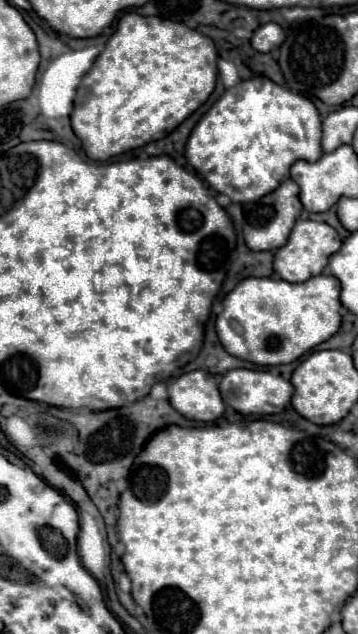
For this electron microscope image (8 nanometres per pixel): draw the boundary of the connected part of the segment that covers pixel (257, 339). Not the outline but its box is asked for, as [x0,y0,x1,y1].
[216,275,342,365]

